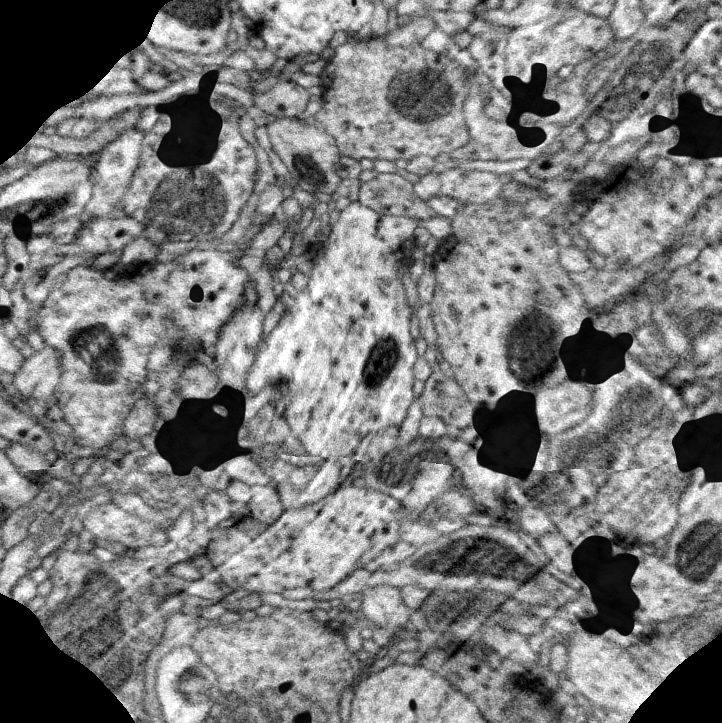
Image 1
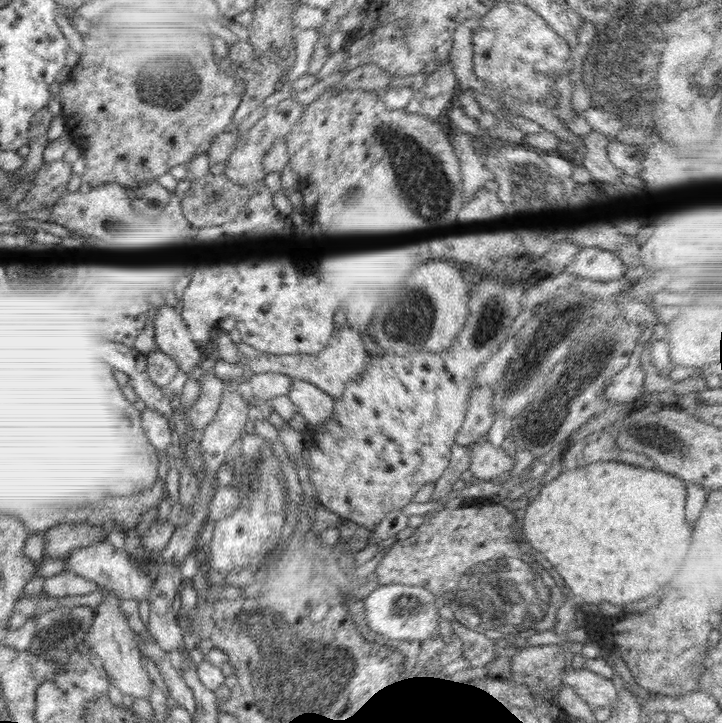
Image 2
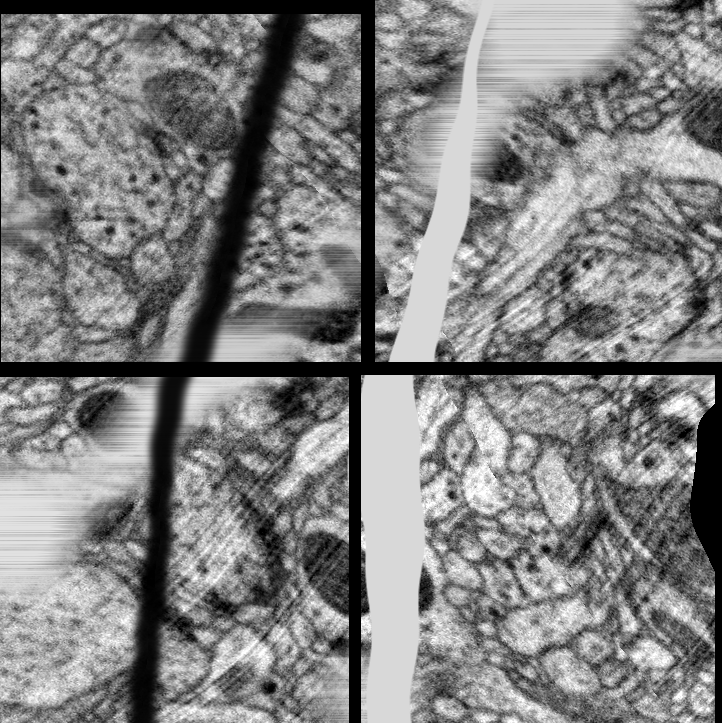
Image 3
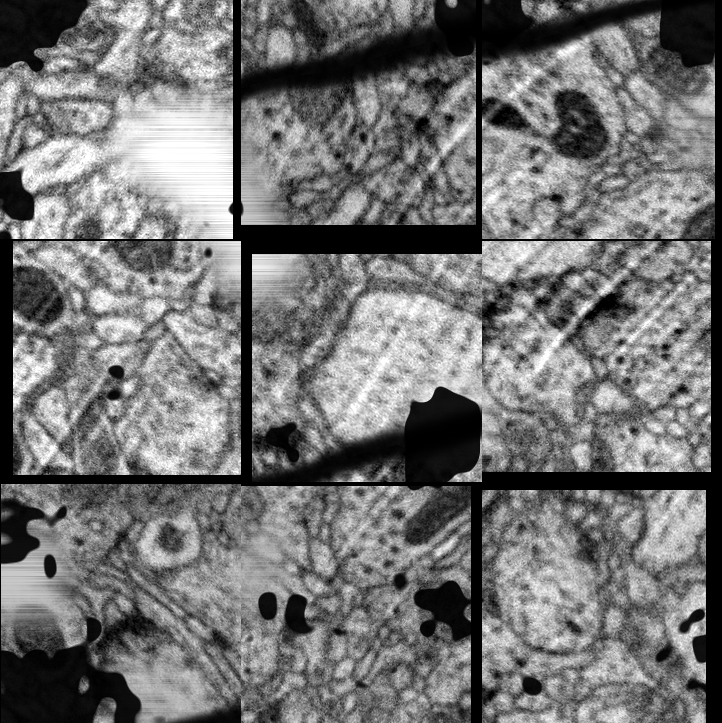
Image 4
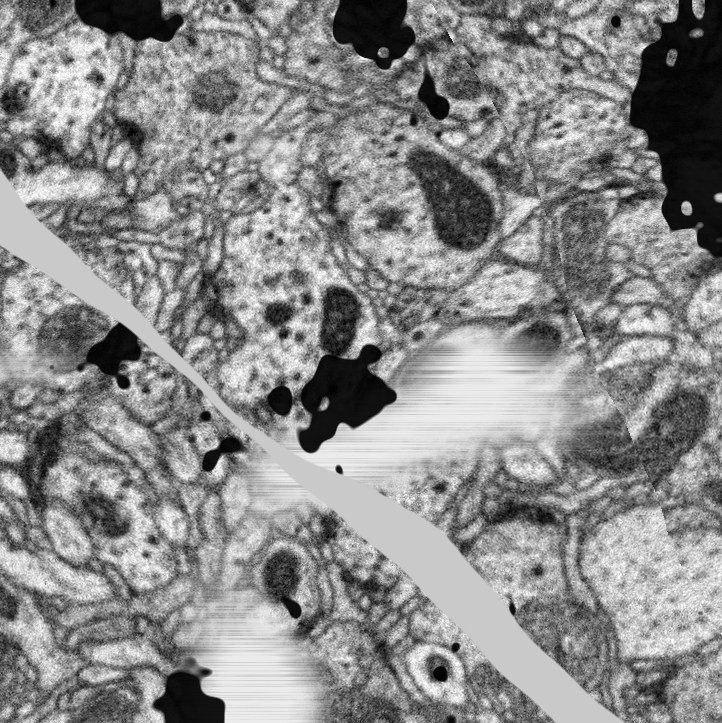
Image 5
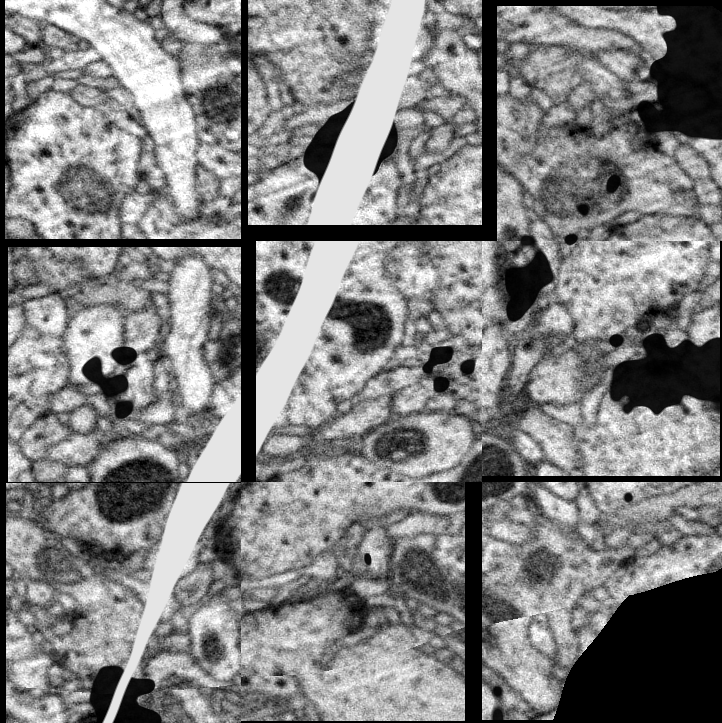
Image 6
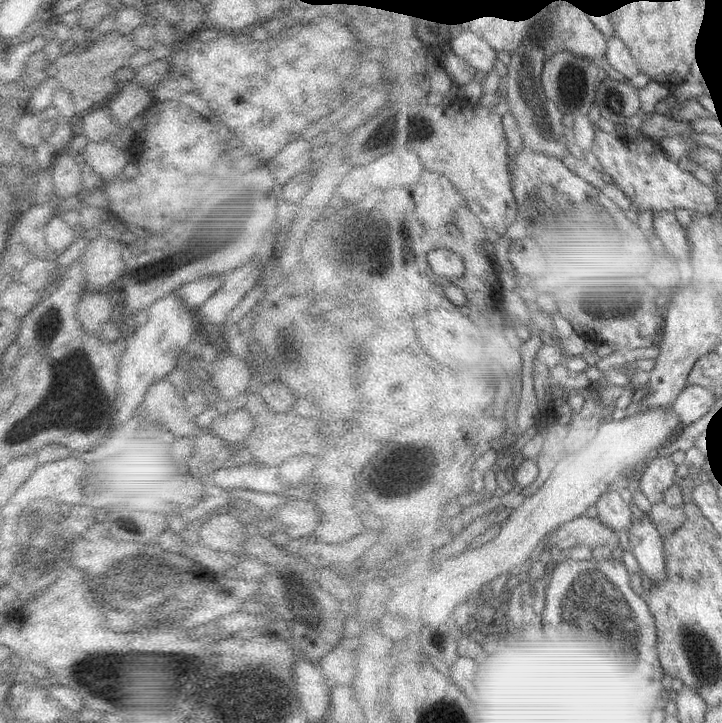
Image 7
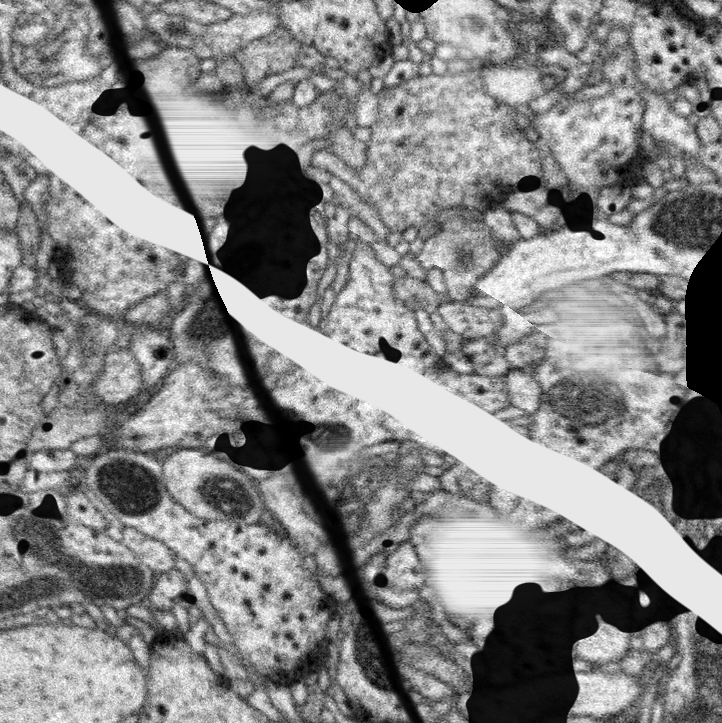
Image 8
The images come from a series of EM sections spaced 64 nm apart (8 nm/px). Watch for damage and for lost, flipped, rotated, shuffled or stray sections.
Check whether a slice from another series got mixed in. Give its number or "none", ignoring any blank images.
7

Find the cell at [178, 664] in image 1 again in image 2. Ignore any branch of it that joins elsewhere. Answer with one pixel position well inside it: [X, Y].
[405, 612]

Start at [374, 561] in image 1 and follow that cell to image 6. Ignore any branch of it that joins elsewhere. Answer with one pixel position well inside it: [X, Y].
[413, 523]

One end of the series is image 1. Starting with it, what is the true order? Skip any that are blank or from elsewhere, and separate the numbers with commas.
1, 2, 5, 4, 8, 6, 3

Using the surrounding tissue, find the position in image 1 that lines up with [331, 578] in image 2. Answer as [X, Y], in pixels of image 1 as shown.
[166, 603]

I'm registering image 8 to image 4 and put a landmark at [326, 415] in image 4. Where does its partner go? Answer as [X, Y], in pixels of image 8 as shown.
[126, 665]

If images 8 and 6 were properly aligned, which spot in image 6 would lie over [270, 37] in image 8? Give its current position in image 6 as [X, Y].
[557, 55]

